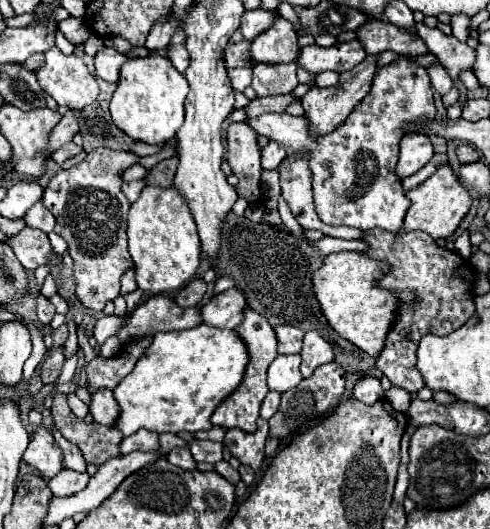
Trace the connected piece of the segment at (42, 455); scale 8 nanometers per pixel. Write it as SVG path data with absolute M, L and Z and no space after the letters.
M37 410L29 412L29 424L33 426L31 442L23 454L23 462L33 466L43 478L55 476L63 468L61 460L61 448L55 442L49 428L43 426L43 416Z

